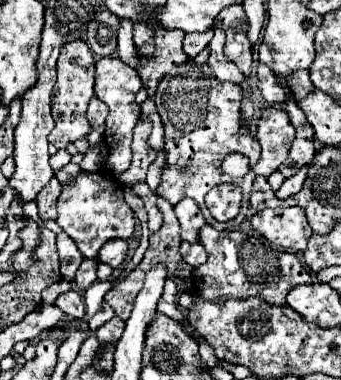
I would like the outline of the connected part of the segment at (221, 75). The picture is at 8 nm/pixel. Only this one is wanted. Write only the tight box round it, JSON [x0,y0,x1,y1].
[208,28,244,84]

